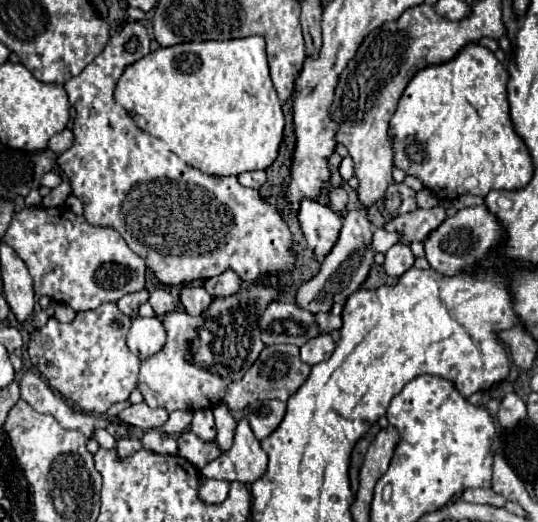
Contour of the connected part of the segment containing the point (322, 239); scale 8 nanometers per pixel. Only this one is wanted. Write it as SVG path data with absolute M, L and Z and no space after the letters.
M312 199L300 201L296 217L308 247L312 247L312 251L320 257L328 255L332 245L338 241L342 219L324 203Z

